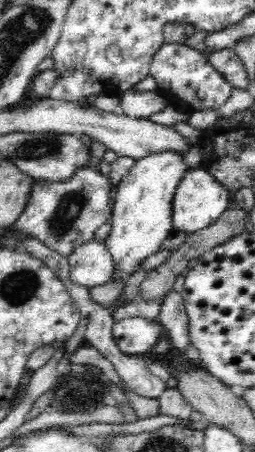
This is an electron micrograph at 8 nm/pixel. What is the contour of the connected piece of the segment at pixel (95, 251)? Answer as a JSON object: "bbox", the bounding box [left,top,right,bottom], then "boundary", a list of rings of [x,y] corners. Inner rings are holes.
{"bbox":[69,241,113,288],"boundary":[[[103,241],[86,242],[78,246],[69,256],[69,280],[85,288],[93,288],[112,280],[113,259]]]}

